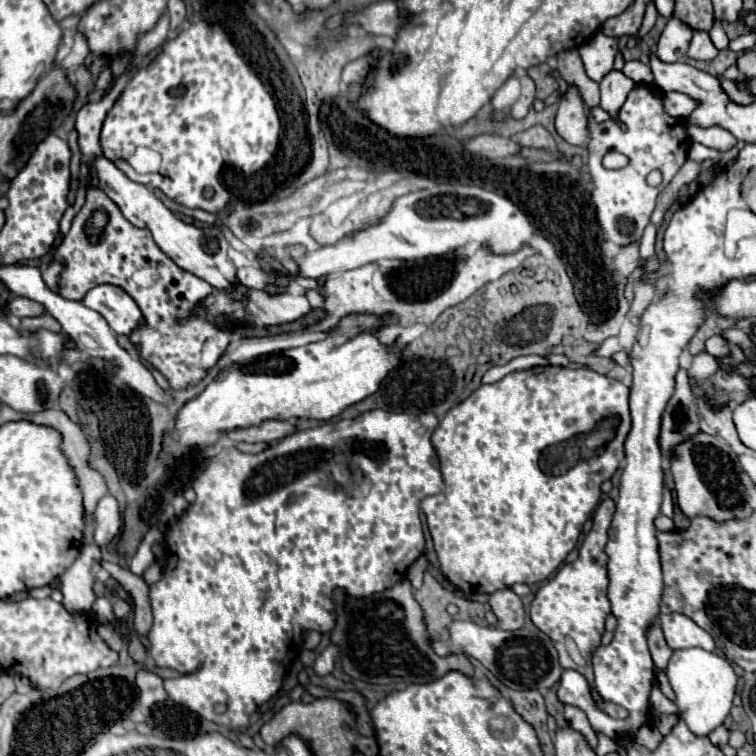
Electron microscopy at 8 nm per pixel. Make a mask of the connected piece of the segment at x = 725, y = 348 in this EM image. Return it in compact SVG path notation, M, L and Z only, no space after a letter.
M713 335L705 341L705 351L711 353L713 357L723 357L723 355L729 355L729 343L721 335Z

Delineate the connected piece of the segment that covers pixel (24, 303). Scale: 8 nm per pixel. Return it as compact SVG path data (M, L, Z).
M13 297L7 307L9 307L11 315L15 315L19 319L23 319L23 317L37 317L37 315L41 315L45 311L43 305L31 301L31 299L25 299L25 297Z

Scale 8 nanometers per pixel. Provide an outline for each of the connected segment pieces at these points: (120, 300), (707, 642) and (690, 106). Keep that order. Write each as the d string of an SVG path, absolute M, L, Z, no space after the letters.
M115 285L93 287L85 295L83 305L101 313L105 317L105 321L109 323L109 327L121 335L131 335L133 329L141 321L141 311L139 311L137 303L123 289L119 289Z
M669 613L669 615L659 615L661 629L665 633L667 645L671 649L689 649L689 647L701 647L707 651L715 651L715 641L713 637L695 625L687 615L683 613Z
M677 91L663 93L663 107L667 109L667 113L671 113L671 117L687 119L697 105L699 103L691 97L687 97L685 93L677 93Z

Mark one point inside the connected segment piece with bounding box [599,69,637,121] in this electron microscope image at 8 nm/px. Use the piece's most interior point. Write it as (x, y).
(614, 86)

